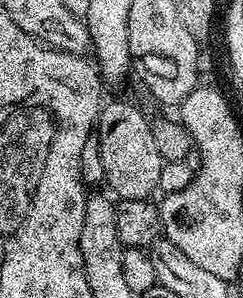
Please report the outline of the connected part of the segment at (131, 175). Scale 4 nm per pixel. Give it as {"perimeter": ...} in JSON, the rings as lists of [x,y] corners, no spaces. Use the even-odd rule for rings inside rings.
{"perimeter":[[[116,100],[113,104],[105,103],[101,107],[100,118],[94,130],[101,140],[102,166],[106,169],[104,184],[112,187],[111,191],[121,200],[149,199],[153,195],[151,192],[155,193],[160,187],[158,177],[166,163],[154,143],[152,120],[144,117],[142,109],[124,100]]]}

